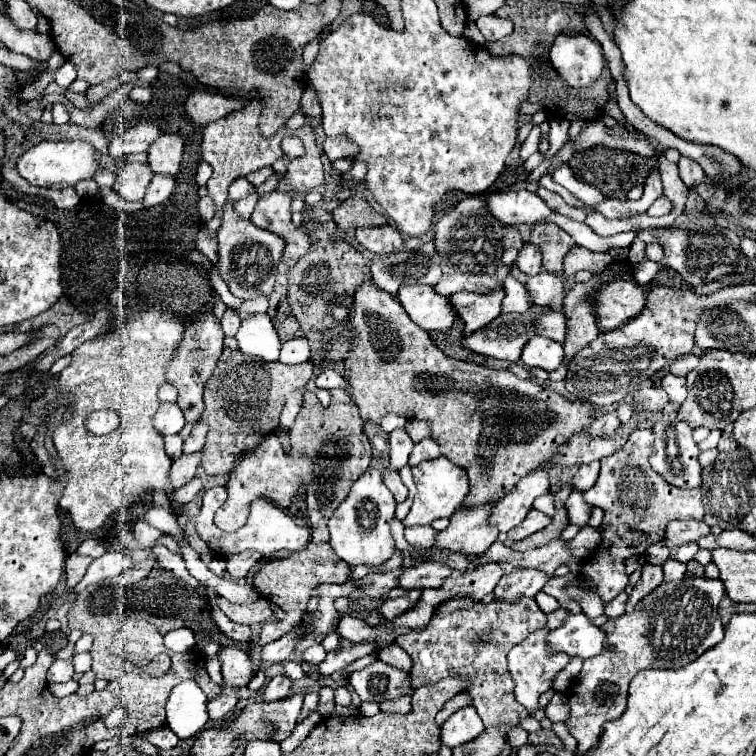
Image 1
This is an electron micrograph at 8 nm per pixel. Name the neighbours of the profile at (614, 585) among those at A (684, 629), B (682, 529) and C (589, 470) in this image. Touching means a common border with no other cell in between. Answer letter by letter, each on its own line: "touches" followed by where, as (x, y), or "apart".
A: apart
B: touches (679, 520)
C: touches (596, 479)

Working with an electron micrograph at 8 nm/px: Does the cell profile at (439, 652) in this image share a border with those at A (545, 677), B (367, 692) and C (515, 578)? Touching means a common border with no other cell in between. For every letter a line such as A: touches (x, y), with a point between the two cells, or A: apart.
A: touches (509, 670)
B: touches (411, 682)
C: touches (514, 602)

